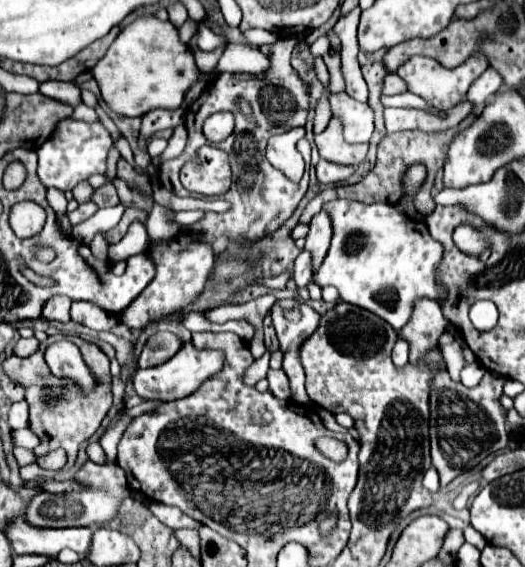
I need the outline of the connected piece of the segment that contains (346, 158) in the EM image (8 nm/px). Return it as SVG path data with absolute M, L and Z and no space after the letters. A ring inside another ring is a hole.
M333 117L321 135L315 135L315 143L323 159L339 165L353 165L353 167L357 167L365 159L369 147L369 145L347 143L343 139L343 123L339 117Z

